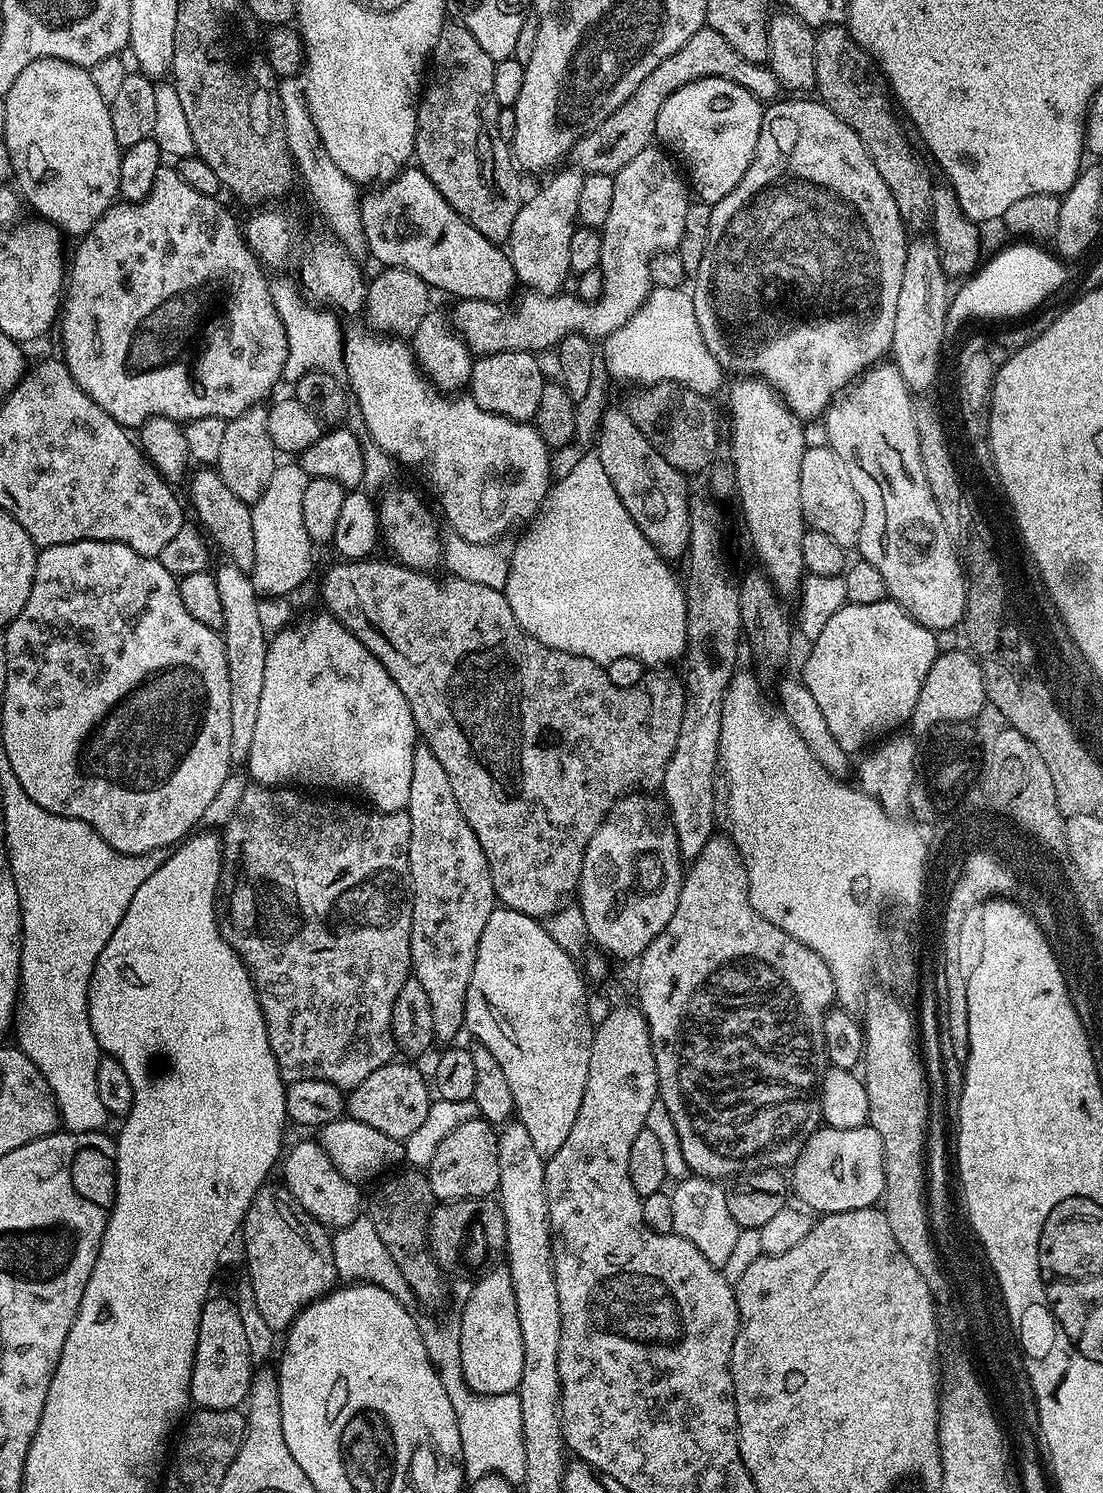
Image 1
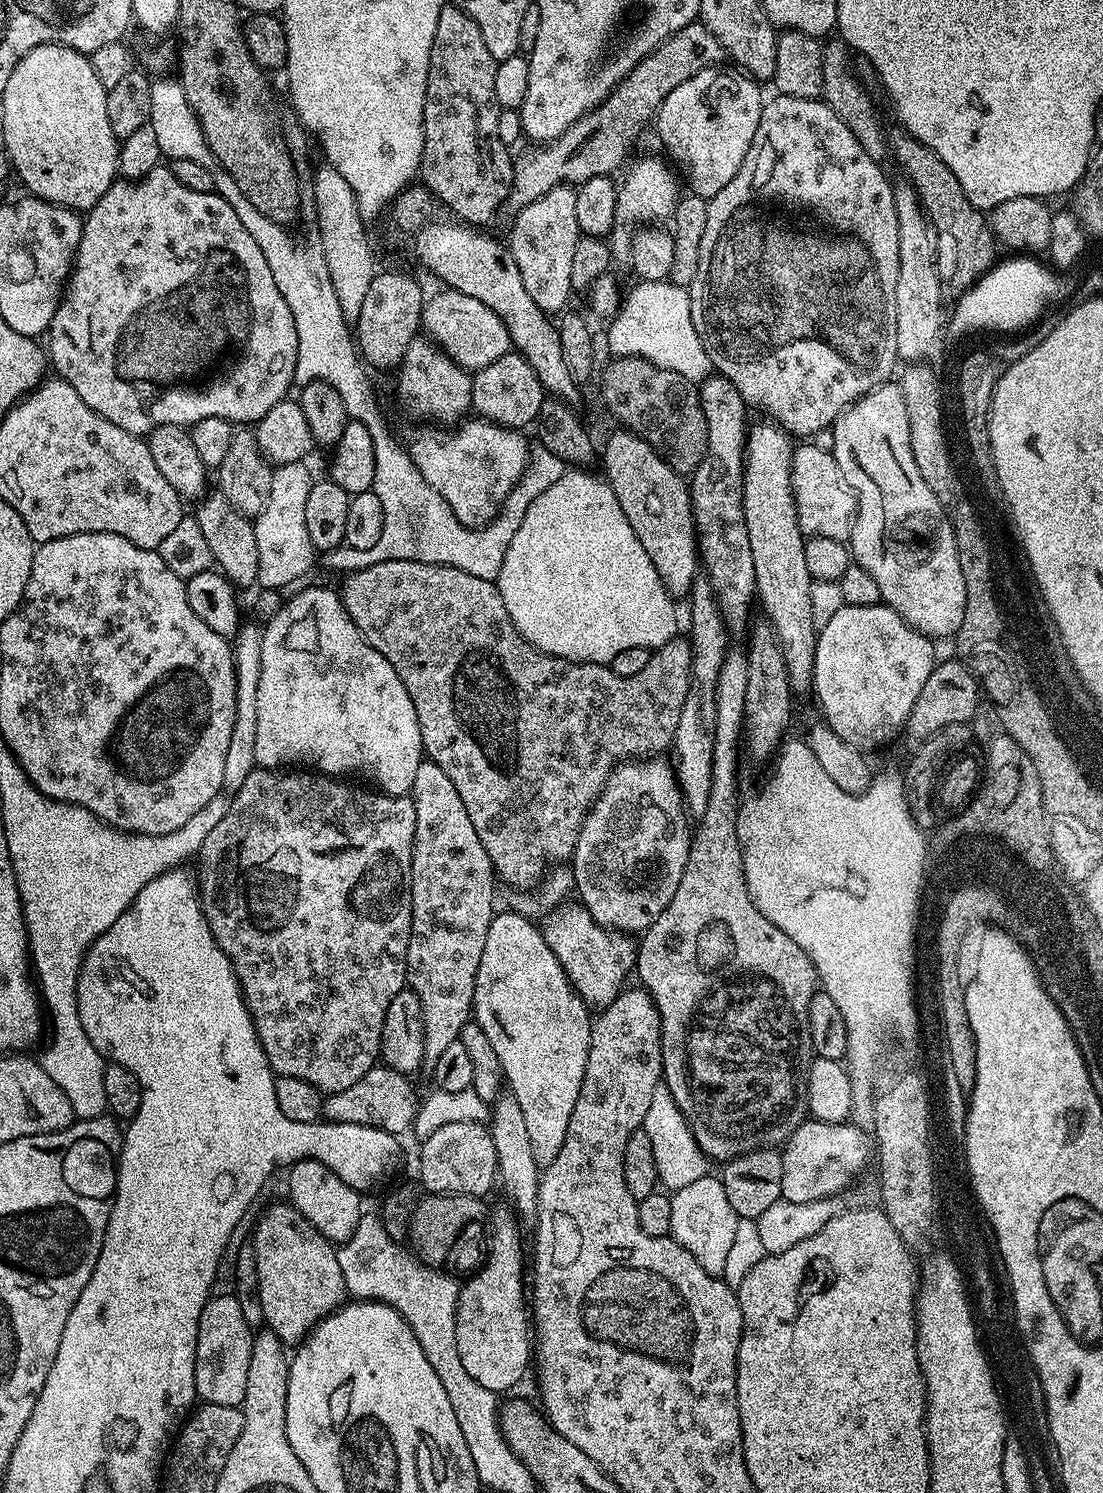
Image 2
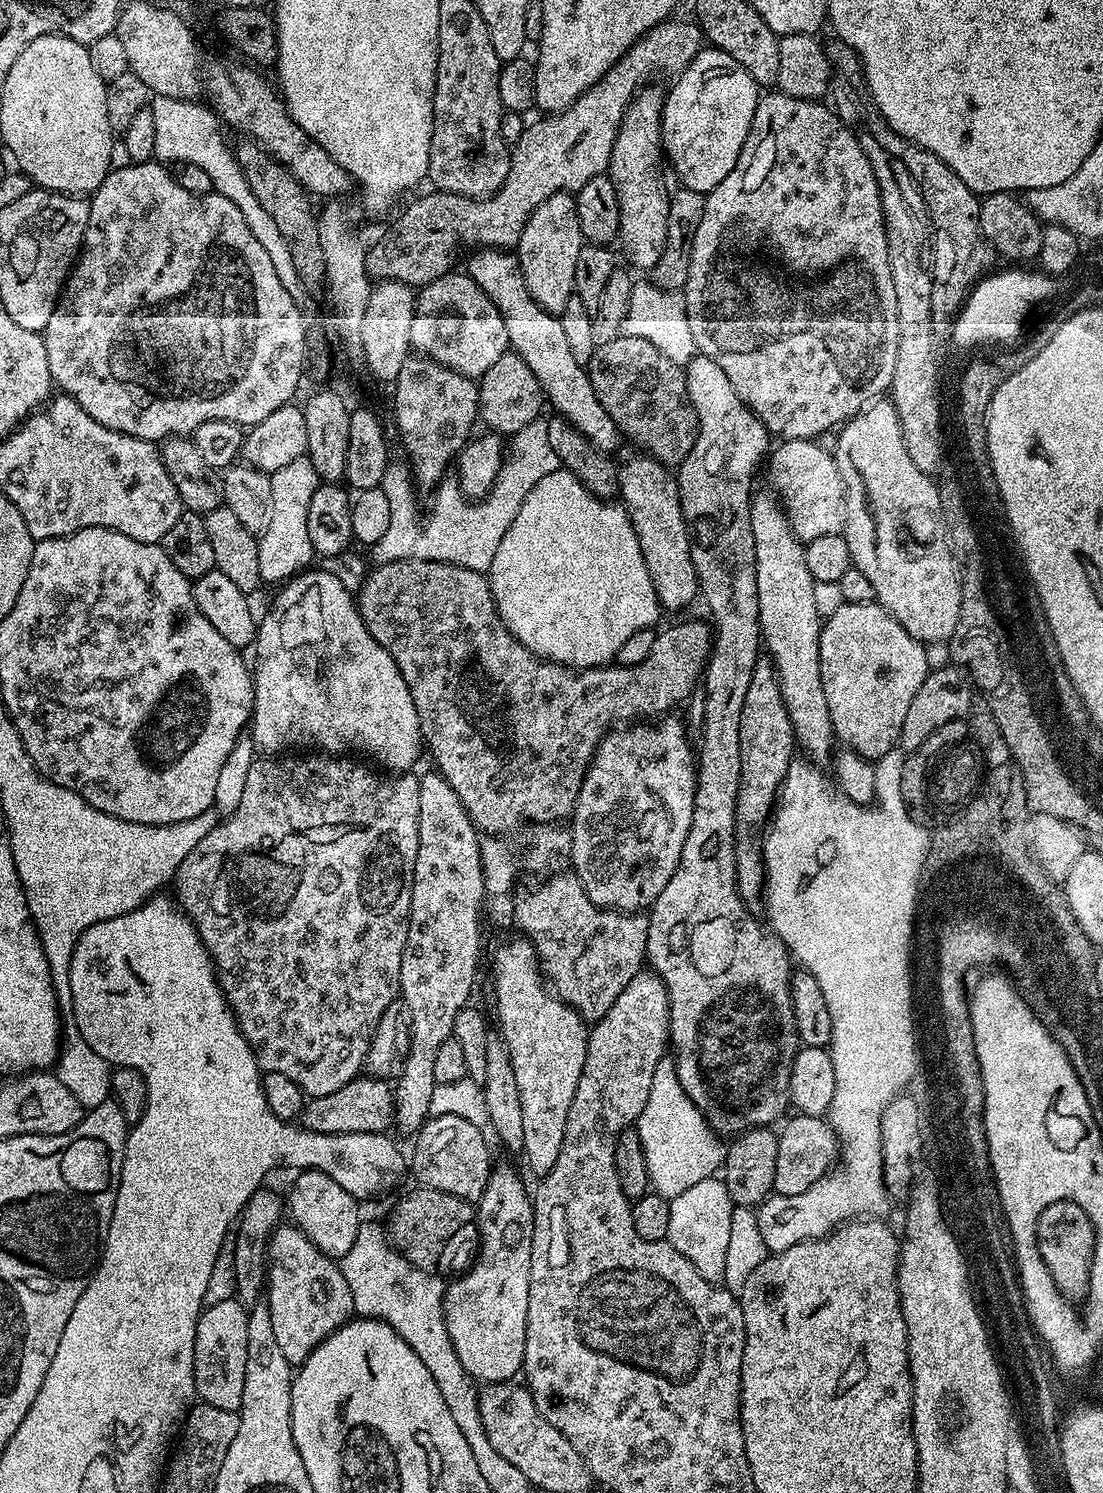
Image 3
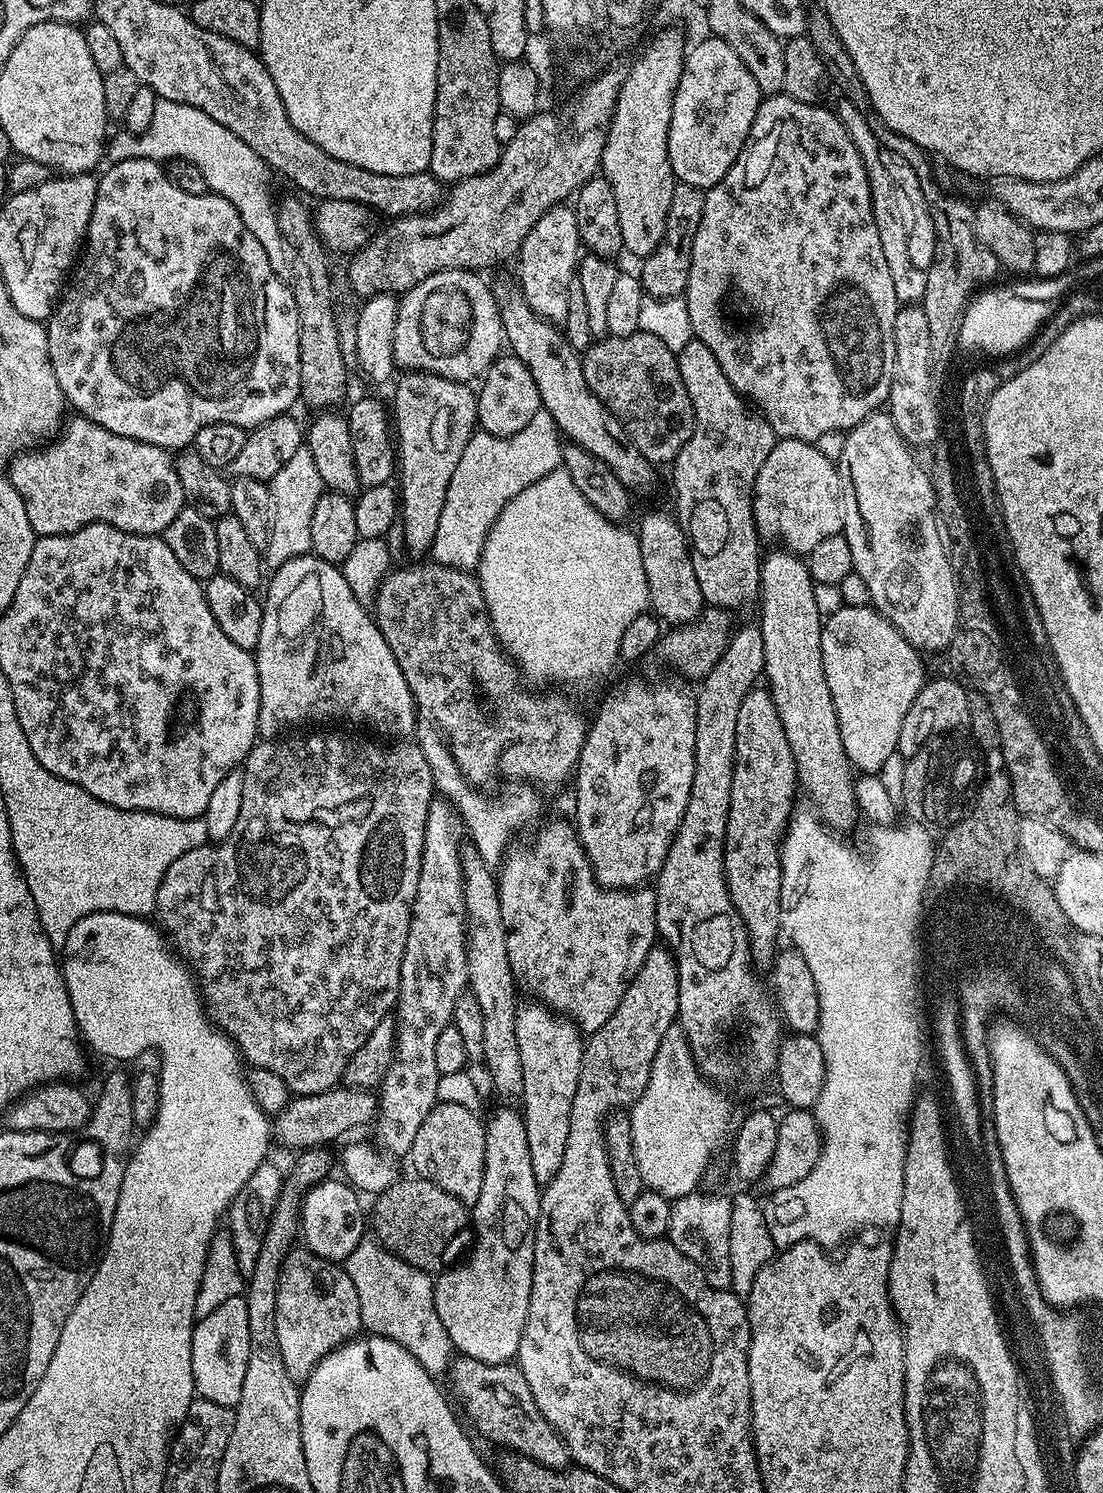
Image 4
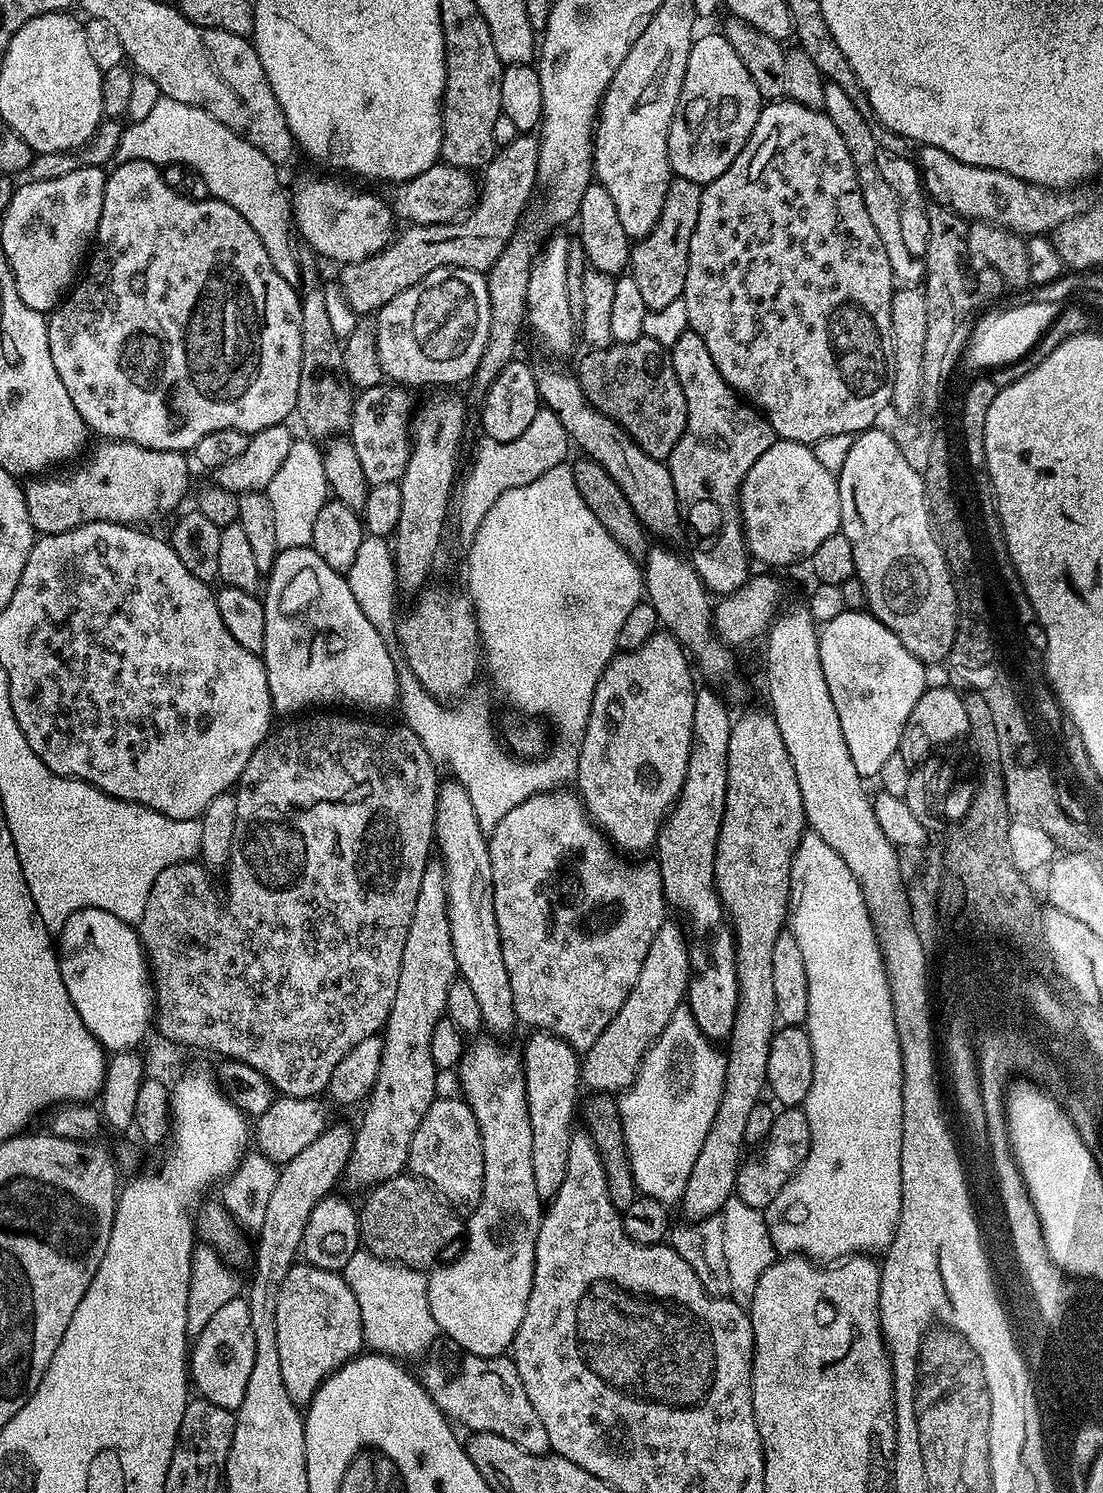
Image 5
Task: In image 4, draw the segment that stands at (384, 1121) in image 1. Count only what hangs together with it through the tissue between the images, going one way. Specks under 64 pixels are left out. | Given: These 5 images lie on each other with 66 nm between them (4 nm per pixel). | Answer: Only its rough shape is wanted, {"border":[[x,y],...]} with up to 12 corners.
{"border":[[371,1091],[296,1096],[274,1118],[278,1145],[331,1145],[376,1119]]}

